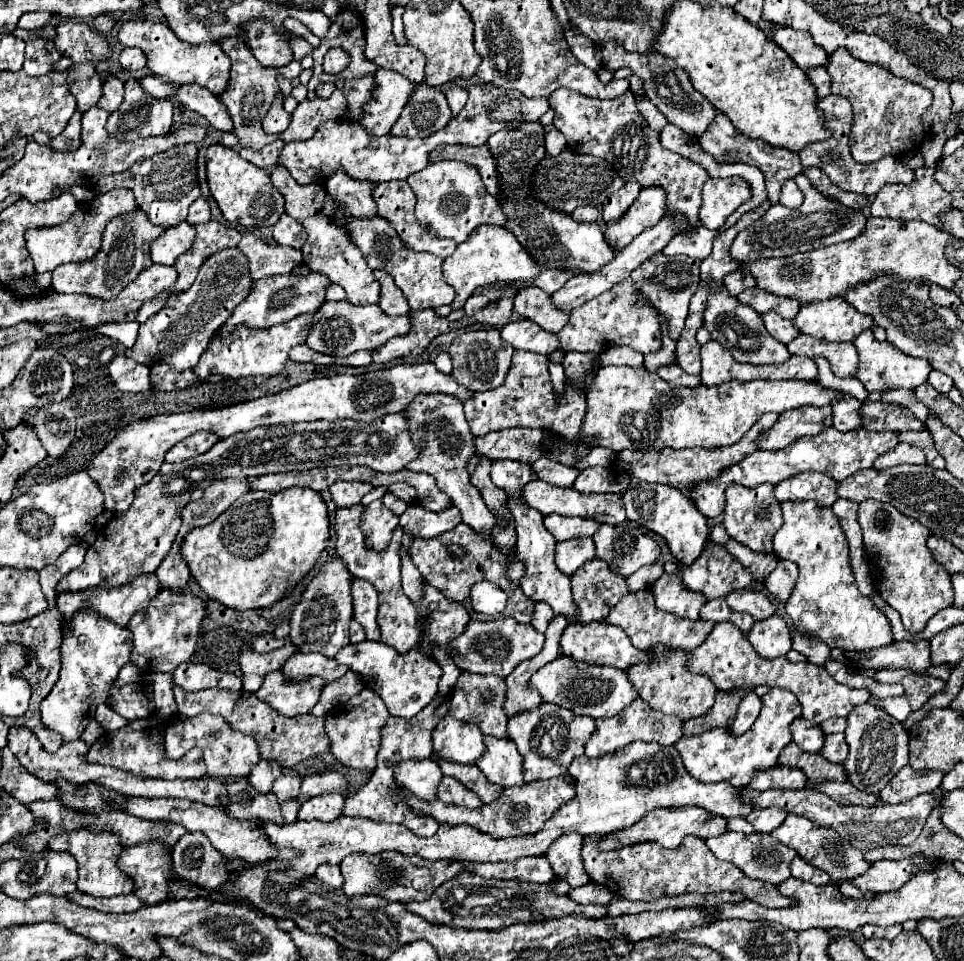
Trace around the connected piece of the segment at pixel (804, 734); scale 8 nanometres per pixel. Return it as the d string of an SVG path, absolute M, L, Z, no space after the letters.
M798 717L798 719L792 721L790 733L792 733L792 741L802 751L818 753L822 749L822 745L824 745L824 733L822 733L822 729L818 725L814 725L814 723L808 723L802 717Z

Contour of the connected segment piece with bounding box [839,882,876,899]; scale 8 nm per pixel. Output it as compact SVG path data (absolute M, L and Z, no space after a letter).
M848 882L842 883L839 886L839 890L842 895L849 898L872 899L872 897L876 895L876 893L872 893L872 891L866 891L865 893L863 893L856 886Z

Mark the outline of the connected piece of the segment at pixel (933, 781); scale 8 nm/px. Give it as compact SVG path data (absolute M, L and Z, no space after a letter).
M906 765L902 771L894 775L894 779L880 791L880 799L884 803L902 803L922 793L932 793L942 783L940 771L914 771Z

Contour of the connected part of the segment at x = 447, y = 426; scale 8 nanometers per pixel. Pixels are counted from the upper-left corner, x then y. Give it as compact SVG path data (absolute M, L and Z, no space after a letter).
M444 393L418 395L404 413L408 415L412 441L422 447L420 457L416 461L408 463L408 469L434 475L440 491L444 491L452 499L452 505L460 509L462 521L466 525L470 525L474 531L478 531L484 539L488 539L490 529L494 527L498 517L492 511L488 511L480 491L476 491L476 487L472 487L470 475L466 471L470 455L474 455L476 447L474 447L474 435L464 417L462 403L456 401L456 397L444 395Z

